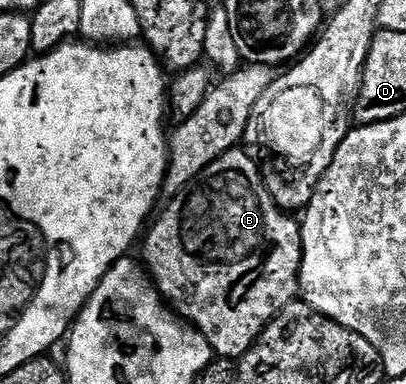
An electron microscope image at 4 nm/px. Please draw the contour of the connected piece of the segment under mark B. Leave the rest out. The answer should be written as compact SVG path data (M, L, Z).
M234 148L223 156L219 156L219 160L212 162L206 170L197 175L180 194L168 199L167 206L169 207L165 211L162 209L156 215L156 218L158 217L157 223L155 223L155 218L155 221L148 227L147 233L143 238L143 243L145 242L145 258L143 257L143 262L162 299L166 303L171 304L172 309L179 312L182 319L188 320L201 331L202 336L209 341L209 346L216 357L232 358L234 360L239 360L244 354L249 352L250 348L257 343L258 336L267 328L269 321L275 318L288 302L294 301L301 289L300 229L295 228L295 222L293 226L292 216L284 214L284 212L289 212L282 209L278 199L273 197L267 185L267 178L261 175L261 170L257 167L256 160L247 151L241 149Z

